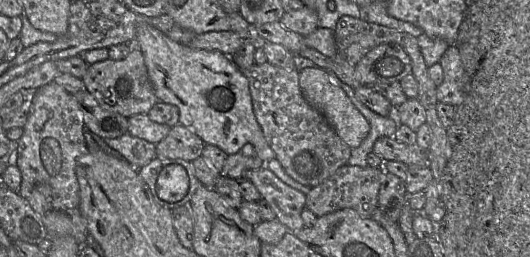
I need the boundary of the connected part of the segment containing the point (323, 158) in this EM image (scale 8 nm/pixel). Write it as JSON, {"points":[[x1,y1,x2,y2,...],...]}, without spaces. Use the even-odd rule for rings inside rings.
{"points":[[268,62,240,70,249,82,253,112,269,146,284,171,296,182,316,187,343,165,348,164,352,149,338,136,325,117,303,97,299,86,299,71,286,70]]}

